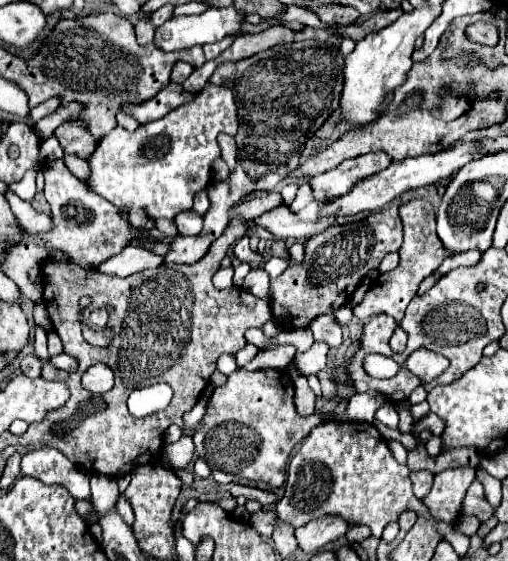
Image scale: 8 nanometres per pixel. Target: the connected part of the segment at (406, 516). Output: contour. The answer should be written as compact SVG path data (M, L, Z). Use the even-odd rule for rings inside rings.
M402 511L400 513L400 517L398 517L398 525L400 525L400 533L398 533L398 541L402 541L404 539L404 535L408 533L408 529L414 525L414 521L416 521L416 513L414 511Z

